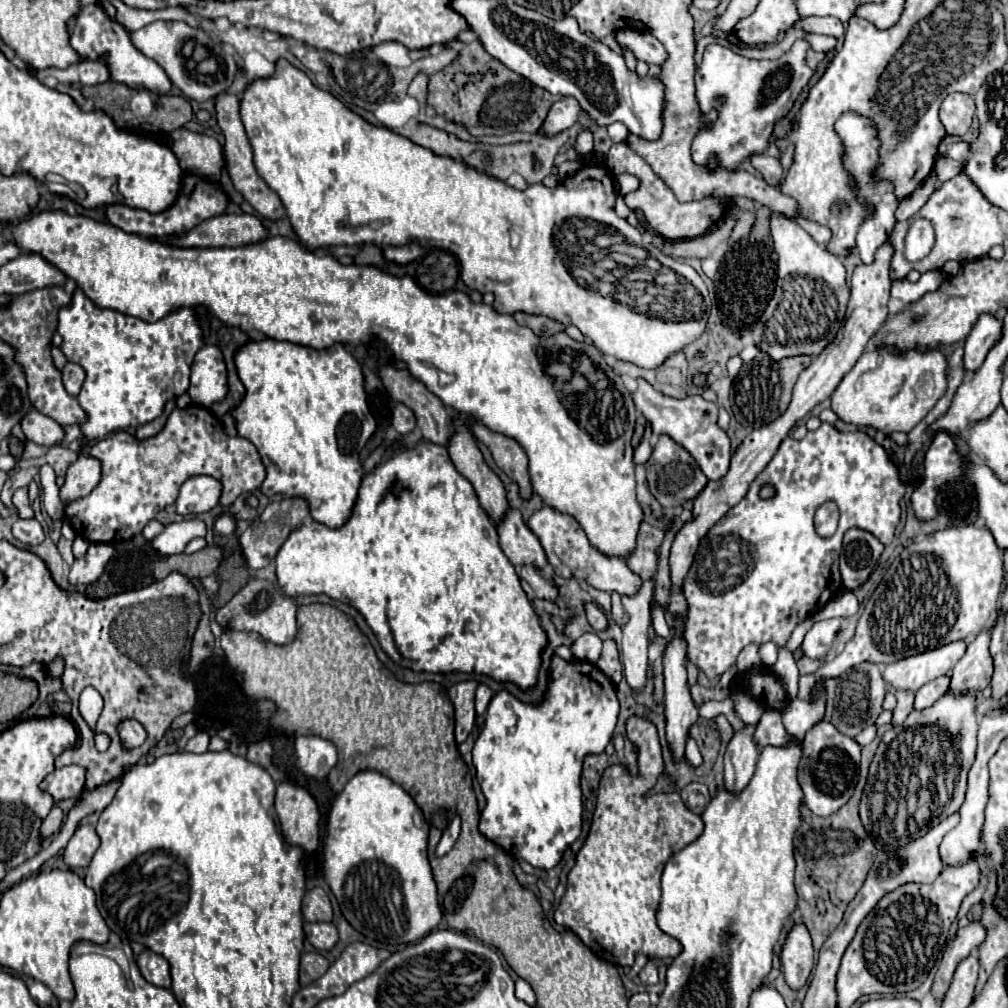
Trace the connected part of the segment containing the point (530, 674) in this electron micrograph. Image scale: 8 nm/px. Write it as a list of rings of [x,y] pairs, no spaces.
[[[418,442],[414,448],[406,448],[406,450],[398,452],[396,456],[388,458],[374,472],[364,476],[360,490],[358,490],[356,504],[354,504],[352,514],[346,520],[346,524],[342,524],[340,528],[330,528],[326,524],[318,524],[312,520],[302,524],[284,542],[284,546],[276,554],[274,562],[276,562],[278,582],[286,596],[326,594],[334,600],[354,606],[366,618],[366,622],[374,630],[374,634],[378,636],[382,650],[402,668],[412,668],[416,672],[444,672],[444,674],[446,672],[480,672],[480,674],[490,676],[500,682],[506,682],[506,680],[516,682],[520,688],[530,688],[536,684],[536,674],[540,668],[540,652],[546,646],[546,634],[540,628],[532,602],[528,600],[526,592],[520,586],[514,566],[508,562],[508,558],[504,556],[504,552],[498,546],[496,526],[492,524],[488,514],[480,508],[478,496],[476,496],[472,484],[462,474],[456,472],[456,468],[448,456],[448,450],[444,446],[438,446],[432,442]]]

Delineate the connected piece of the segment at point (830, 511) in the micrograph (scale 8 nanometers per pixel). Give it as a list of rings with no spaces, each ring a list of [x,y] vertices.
[[[826,502],[818,508],[816,516],[814,516],[814,524],[816,524],[816,532],[824,538],[832,536],[836,532],[838,526],[838,508],[834,502]]]

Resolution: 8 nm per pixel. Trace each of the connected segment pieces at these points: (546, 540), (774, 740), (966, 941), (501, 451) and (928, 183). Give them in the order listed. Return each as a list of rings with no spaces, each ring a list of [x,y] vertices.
[[[548,506],[534,512],[528,520],[530,530],[540,538],[542,548],[548,556],[548,562],[552,564],[554,572],[562,578],[584,578],[590,586],[604,590],[604,592],[616,592],[620,596],[636,596],[642,586],[642,578],[634,574],[622,558],[608,558],[596,548],[590,546],[584,530],[578,526],[578,522],[562,512],[556,512]]]
[[[764,710],[760,722],[754,726],[754,742],[756,742],[758,750],[762,750],[764,746],[786,748],[788,744],[796,742],[796,738],[786,732],[786,728],[780,720],[780,712]]]
[[[970,922],[968,926],[964,928],[958,928],[956,932],[956,938],[950,942],[950,946],[946,948],[944,956],[942,956],[942,962],[940,962],[940,968],[934,976],[934,984],[932,984],[932,994],[938,1002],[942,1002],[944,994],[948,992],[948,986],[952,982],[952,976],[954,976],[954,970],[956,966],[970,954],[974,952],[982,940],[986,936],[986,930],[978,924],[978,922]]]
[[[472,420],[472,432],[474,436],[486,444],[496,460],[496,464],[520,486],[520,494],[522,498],[530,498],[532,488],[530,488],[530,478],[528,478],[528,456],[522,450],[522,446],[514,440],[508,438],[504,434],[492,432],[486,426],[482,426],[480,422]]]
[[[932,172],[908,198],[904,198],[904,200],[898,204],[896,214],[894,214],[896,220],[908,220],[908,218],[912,218],[912,216],[920,210],[920,206],[928,200],[928,196],[932,194],[934,184],[936,184],[936,174]]]

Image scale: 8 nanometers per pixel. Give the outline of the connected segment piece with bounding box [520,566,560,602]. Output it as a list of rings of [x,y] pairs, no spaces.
[[[522,566],[520,568],[520,580],[532,590],[534,598],[540,600],[550,600],[556,602],[560,598],[558,588],[554,586],[554,582],[550,578],[546,578],[540,570],[536,570],[534,566]]]

